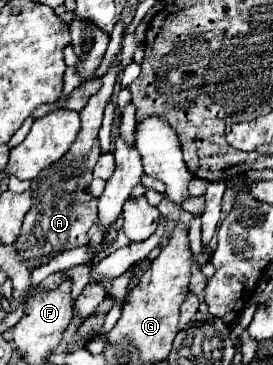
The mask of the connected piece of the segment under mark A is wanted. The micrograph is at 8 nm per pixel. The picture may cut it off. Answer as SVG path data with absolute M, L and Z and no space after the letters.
M118 59L112 61L108 73L102 77L102 85L98 93L92 95L88 105L80 111L82 127L70 151L62 159L58 159L58 163L52 163L50 167L46 167L46 171L42 171L38 179L34 179L34 183L38 183L38 189L34 191L34 207L30 215L26 215L22 233L16 241L16 249L22 259L28 259L30 269L46 265L50 259L54 259L62 251L86 245L90 227L98 223L98 211L96 211L98 201L90 195L88 185L92 183L92 169L98 157L102 155L98 131L102 125L104 105L112 97L116 75L118 75Z

